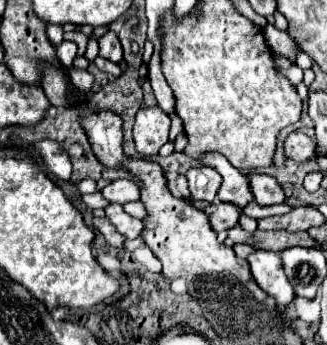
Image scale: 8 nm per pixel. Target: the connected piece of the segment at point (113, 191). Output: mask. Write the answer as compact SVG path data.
M114 180L100 192L110 204L128 204L140 198L140 188L134 180Z

